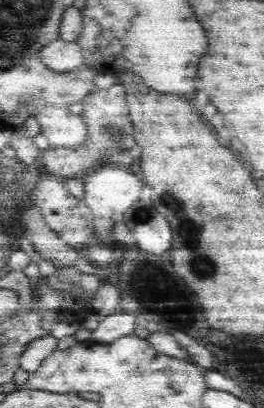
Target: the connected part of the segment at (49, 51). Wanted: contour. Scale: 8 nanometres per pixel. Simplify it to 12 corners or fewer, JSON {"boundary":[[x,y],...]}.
{"boundary":[[54,39],[40,49],[40,58],[63,73],[81,66],[79,43]]}

